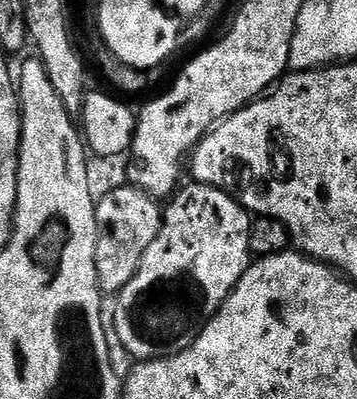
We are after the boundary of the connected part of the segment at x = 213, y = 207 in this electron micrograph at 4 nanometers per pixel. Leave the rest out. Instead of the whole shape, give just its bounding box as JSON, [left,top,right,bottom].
[114,181,253,361]

